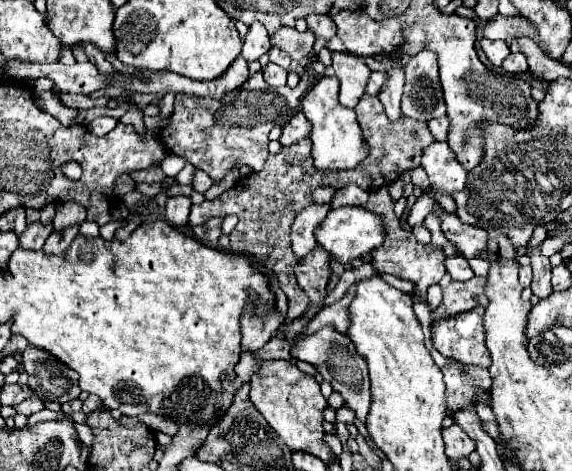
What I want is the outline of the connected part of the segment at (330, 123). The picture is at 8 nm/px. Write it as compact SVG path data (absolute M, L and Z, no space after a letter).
M336 76L320 78L300 100L302 112L310 122L310 140L312 140L312 158L318 170L348 170L356 168L368 154L368 146L362 140L360 124L354 110L342 108L338 102L338 80Z

